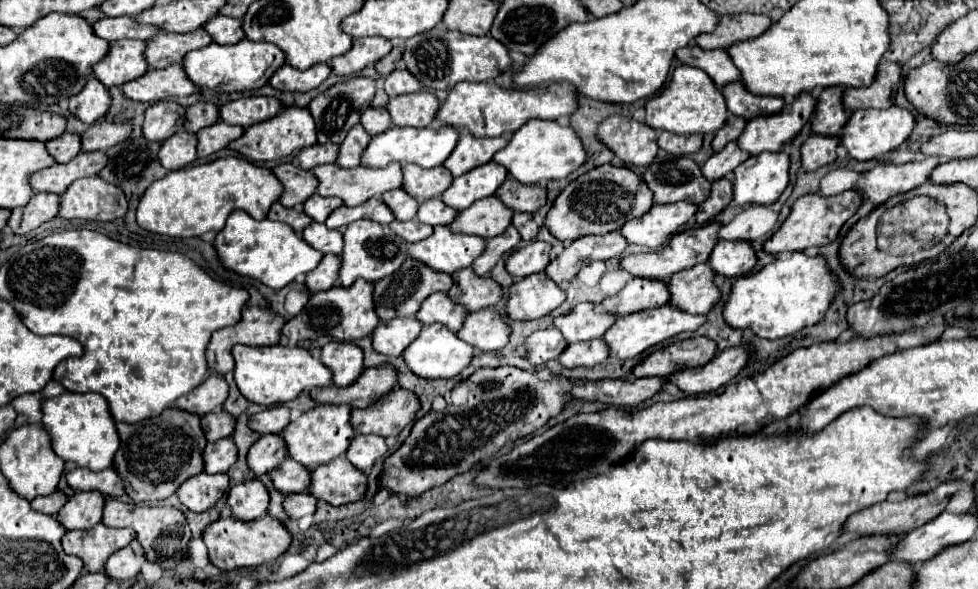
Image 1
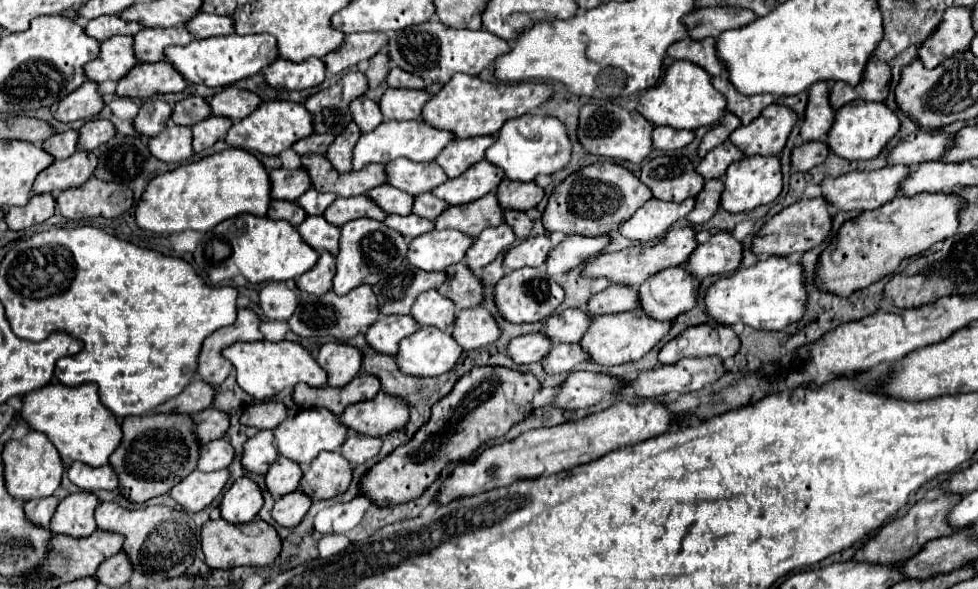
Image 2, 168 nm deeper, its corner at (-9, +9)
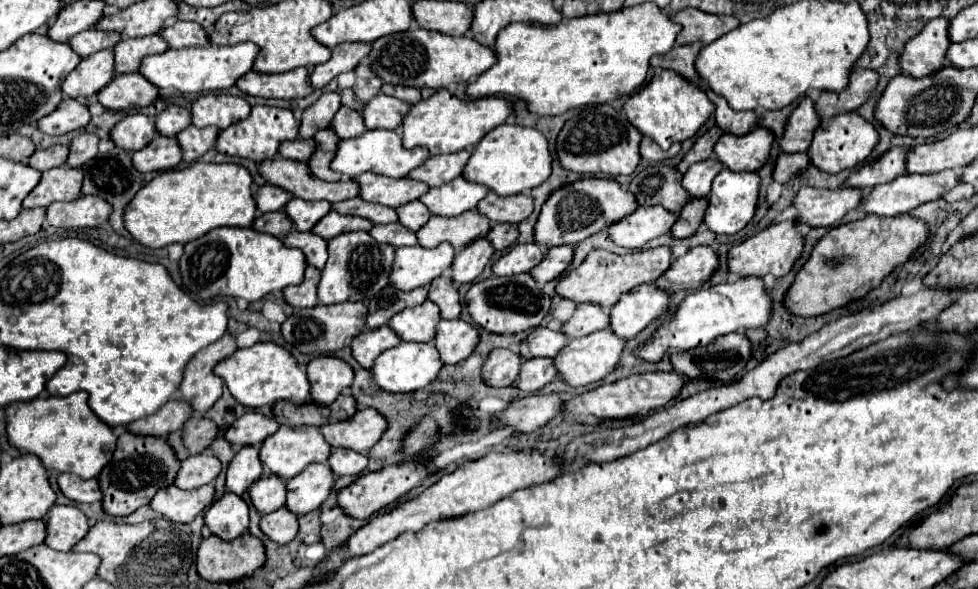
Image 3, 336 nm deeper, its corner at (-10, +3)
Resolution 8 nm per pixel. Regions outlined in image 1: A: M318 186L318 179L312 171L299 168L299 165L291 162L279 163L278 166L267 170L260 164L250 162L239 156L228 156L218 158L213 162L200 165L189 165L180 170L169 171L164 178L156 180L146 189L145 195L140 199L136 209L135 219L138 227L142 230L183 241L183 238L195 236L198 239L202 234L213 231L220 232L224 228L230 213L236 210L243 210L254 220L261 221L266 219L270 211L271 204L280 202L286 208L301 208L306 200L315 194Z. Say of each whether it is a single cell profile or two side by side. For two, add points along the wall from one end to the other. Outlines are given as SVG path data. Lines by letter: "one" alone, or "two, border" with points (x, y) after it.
A: two, border (271, 170), (271, 173), (282, 187), (277, 201)

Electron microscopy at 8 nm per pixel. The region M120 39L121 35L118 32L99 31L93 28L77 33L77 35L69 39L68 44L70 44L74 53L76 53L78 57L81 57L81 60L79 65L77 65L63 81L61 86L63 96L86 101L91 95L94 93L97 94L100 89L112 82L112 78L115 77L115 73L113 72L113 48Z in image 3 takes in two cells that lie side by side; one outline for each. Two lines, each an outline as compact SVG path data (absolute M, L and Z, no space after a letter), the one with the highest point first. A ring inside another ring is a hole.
M86 29L84 32L77 33L69 39L74 53L84 59L92 53L103 51L103 49L113 50L114 46L120 41L121 35L114 31L99 31L97 29Z
M103 49L81 59L79 65L63 81L61 89L63 96L86 101L94 93L112 82L114 52Z

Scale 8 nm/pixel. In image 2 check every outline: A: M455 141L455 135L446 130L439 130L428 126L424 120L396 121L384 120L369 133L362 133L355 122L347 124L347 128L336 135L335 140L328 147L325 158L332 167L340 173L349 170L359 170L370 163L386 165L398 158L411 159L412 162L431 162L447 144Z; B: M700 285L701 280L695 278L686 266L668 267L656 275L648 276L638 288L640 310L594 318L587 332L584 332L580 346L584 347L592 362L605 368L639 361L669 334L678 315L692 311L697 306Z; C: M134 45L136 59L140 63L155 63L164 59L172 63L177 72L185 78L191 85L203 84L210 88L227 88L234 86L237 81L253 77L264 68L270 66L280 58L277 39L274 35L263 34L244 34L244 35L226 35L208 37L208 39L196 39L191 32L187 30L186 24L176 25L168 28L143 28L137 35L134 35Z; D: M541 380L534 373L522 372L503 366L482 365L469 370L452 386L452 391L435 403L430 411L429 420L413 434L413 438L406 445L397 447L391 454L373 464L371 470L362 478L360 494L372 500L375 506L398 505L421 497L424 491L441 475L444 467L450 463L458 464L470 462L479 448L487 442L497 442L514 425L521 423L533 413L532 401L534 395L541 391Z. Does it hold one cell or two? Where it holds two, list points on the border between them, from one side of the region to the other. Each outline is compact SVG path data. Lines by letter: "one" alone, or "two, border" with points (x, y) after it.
A: two, border (362, 133), (352, 148), (352, 169)
B: two, border (640, 310), (649, 317), (657, 318), (661, 321), (666, 319), (673, 320)
C: two, border (196, 40), (183, 45), (169, 46), (163, 52), (165, 58)
D: one

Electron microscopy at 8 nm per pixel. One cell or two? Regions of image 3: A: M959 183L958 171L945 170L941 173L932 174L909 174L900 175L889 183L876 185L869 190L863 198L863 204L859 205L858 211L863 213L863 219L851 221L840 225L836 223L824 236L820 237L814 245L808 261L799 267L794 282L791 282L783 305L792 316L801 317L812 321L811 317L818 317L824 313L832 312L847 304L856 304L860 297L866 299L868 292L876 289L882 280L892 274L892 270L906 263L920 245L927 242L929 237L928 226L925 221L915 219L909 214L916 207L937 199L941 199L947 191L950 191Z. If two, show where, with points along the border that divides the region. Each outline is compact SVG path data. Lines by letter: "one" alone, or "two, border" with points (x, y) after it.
A: two, border (908, 214), (904, 213), (887, 217), (878, 214), (867, 214), (864, 216)

